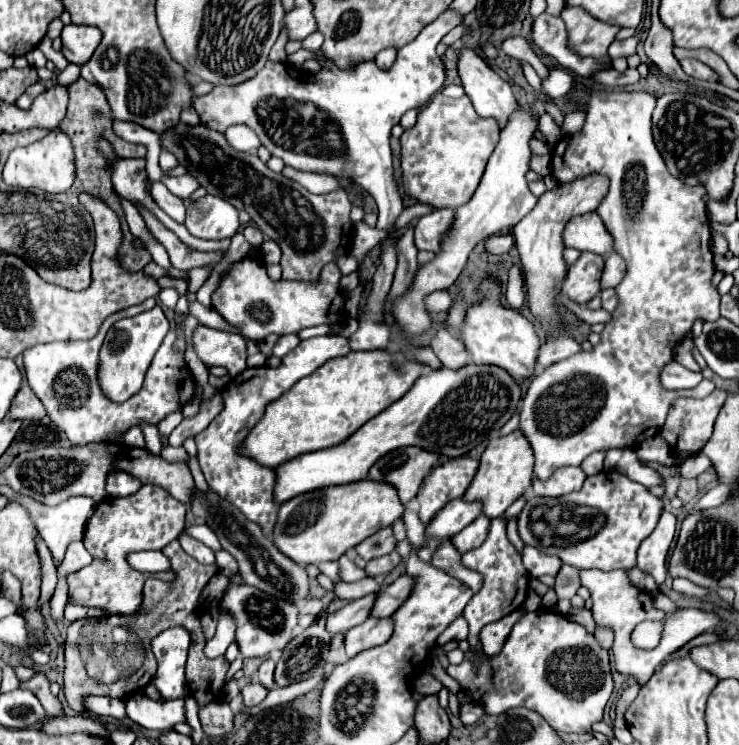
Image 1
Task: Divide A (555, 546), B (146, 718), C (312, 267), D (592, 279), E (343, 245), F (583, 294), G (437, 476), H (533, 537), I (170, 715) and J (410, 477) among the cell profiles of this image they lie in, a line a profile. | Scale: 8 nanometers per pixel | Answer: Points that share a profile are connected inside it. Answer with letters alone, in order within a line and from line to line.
A H
B I
C E
D F
G
J

